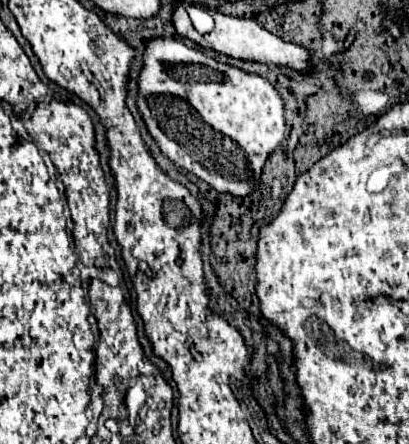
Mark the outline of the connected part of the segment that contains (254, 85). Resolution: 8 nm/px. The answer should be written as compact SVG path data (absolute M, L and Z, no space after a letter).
M150 38L144 44L136 106L146 130L166 158L208 182L214 190L234 196L246 196L258 188L260 170L268 154L272 154L284 138L284 100L272 84L260 76L208 58L200 50L184 46L180 40Z

